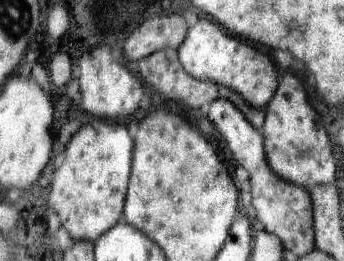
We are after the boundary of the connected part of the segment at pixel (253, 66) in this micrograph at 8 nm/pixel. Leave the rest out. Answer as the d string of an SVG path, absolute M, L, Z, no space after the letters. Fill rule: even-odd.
M206 18L198 19L198 23L187 30L177 55L184 70L196 80L210 81L234 89L251 107L264 112L278 86L274 64L266 54L256 52L246 40L234 37L218 26L218 23Z

